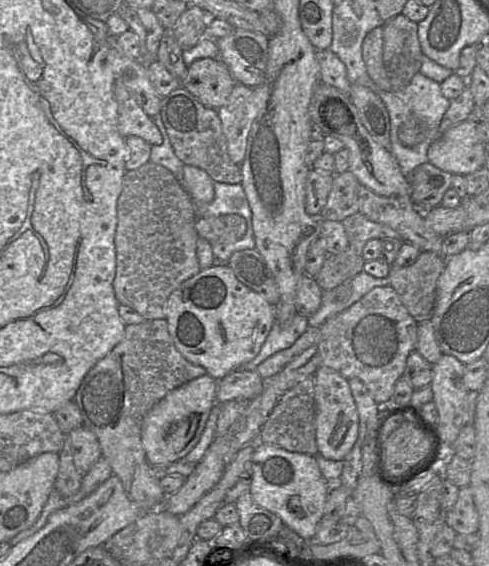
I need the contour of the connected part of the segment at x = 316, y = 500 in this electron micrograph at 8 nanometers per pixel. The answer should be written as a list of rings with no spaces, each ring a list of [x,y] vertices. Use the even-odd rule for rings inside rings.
[[[258,442],[252,456],[252,466],[249,492],[253,500],[279,516],[284,525],[309,541],[323,516],[329,493],[329,482],[323,477],[315,457]]]

